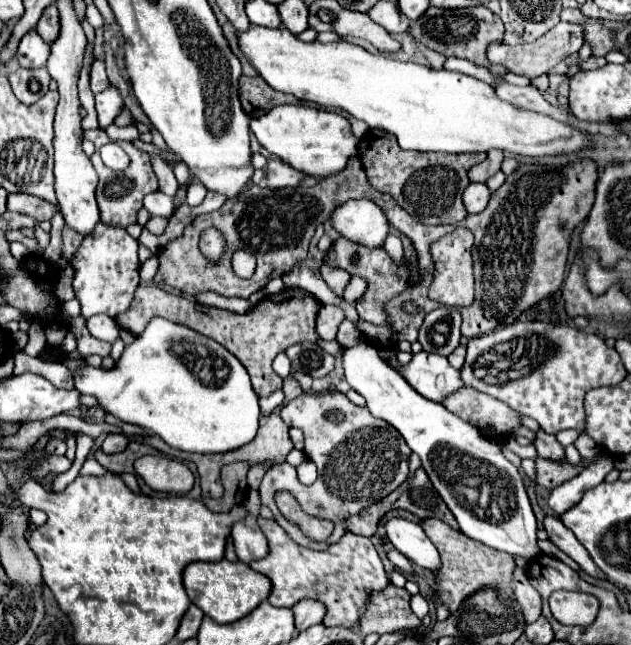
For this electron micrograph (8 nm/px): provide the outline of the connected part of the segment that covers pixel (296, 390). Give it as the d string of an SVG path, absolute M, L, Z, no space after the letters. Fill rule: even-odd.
M287 377L287 379L283 379L283 393L285 393L285 401L289 401L289 399L295 399L297 395L301 395L303 391L297 381L291 381L291 377Z

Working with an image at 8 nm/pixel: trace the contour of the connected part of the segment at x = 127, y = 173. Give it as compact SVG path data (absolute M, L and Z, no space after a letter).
M95 129L95 131L85 131L83 135L85 135L85 139L91 139L93 145L95 145L95 153L93 153L91 161L93 161L95 171L99 173L99 185L97 185L97 193L95 195L97 195L97 205L99 205L101 221L107 223L107 225L119 225L119 227L127 227L127 225L135 223L137 221L137 211L143 207L143 203L141 203L143 197L157 189L157 177L155 177L153 167L151 167L151 157L147 153L139 151L135 145L119 141L121 149L129 155L131 163L129 163L129 167L125 171L113 171L109 167L105 167L101 157L99 157L99 147L111 141L107 137L107 133L101 131L101 129Z

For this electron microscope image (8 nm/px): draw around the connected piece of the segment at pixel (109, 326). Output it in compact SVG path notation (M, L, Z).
M95 315L95 317L87 319L87 329L89 329L89 333L93 337L113 343L119 337L119 329L121 327L109 315Z

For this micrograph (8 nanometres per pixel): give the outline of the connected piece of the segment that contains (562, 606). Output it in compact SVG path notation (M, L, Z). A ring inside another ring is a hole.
M557 591L549 597L553 617L563 625L587 625L599 611L599 601L593 595Z

